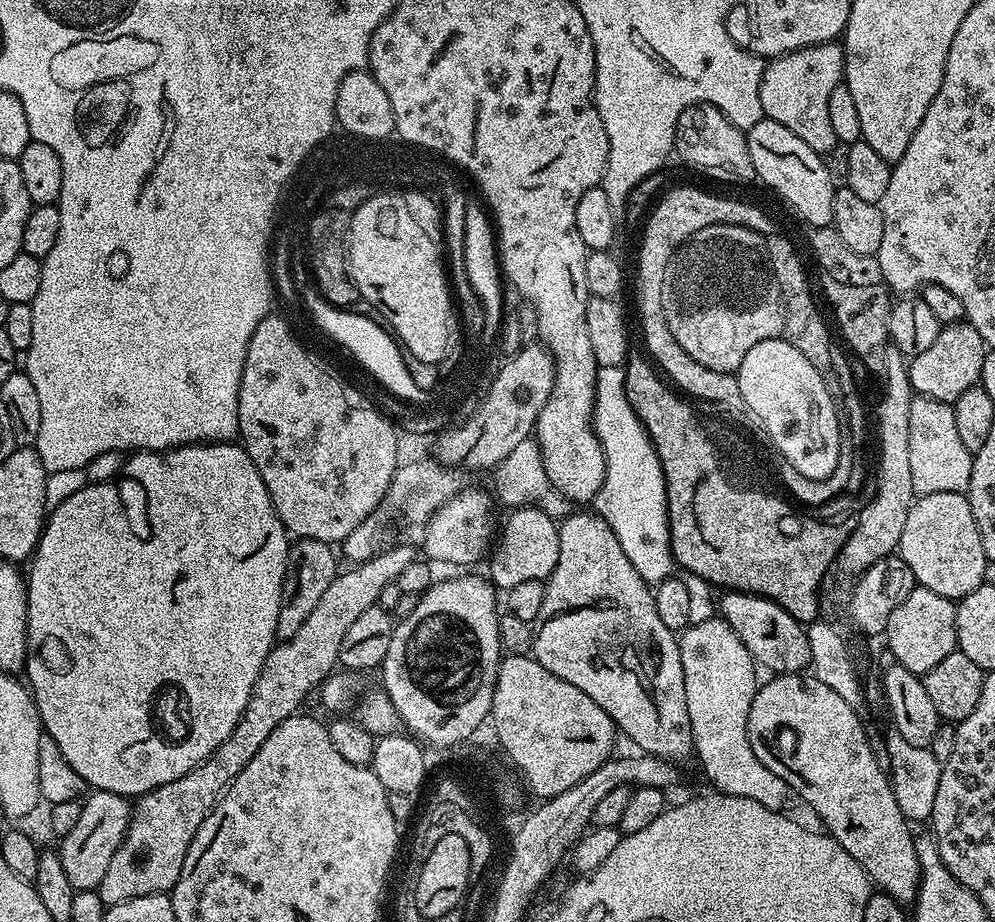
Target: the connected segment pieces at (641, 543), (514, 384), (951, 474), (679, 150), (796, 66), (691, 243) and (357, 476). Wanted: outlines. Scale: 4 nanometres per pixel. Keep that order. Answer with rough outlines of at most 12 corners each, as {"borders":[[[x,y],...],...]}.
{"borders":[[[623,367],[596,369],[606,476],[594,511],[655,586],[673,575],[668,495]],[[528,342],[477,410],[435,437],[440,463],[495,469],[533,435],[556,364]],[[915,397],[916,494],[965,493],[973,453],[951,405]],[[713,104],[676,123],[675,155],[724,184],[756,180],[745,129]],[[815,44],[769,59],[760,83],[767,119],[810,150],[838,148],[830,94],[844,49]],[[702,226],[666,268],[674,342],[735,373],[784,330],[761,233]],[[265,315],[239,443],[293,537],[382,502],[397,425]]]}

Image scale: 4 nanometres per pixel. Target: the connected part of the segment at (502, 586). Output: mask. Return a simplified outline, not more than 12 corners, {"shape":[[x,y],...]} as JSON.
{"shape":[[535,506],[513,509],[488,558],[493,587],[546,580],[560,531]]}

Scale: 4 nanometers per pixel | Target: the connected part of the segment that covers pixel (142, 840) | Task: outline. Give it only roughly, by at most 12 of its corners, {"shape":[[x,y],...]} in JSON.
{"shape":[[418,556],[343,569],[272,647],[238,726],[135,801],[98,889],[171,893],[198,826],[262,742],[332,675],[342,638]]}

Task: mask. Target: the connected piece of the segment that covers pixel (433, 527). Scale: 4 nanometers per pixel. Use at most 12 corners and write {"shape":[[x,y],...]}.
{"shape":[[457,492],[424,526],[425,557],[468,566],[489,553],[493,497]]}

